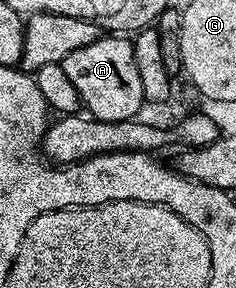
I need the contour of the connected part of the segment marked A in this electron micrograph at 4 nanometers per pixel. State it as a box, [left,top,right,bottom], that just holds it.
[63,37,145,121]

